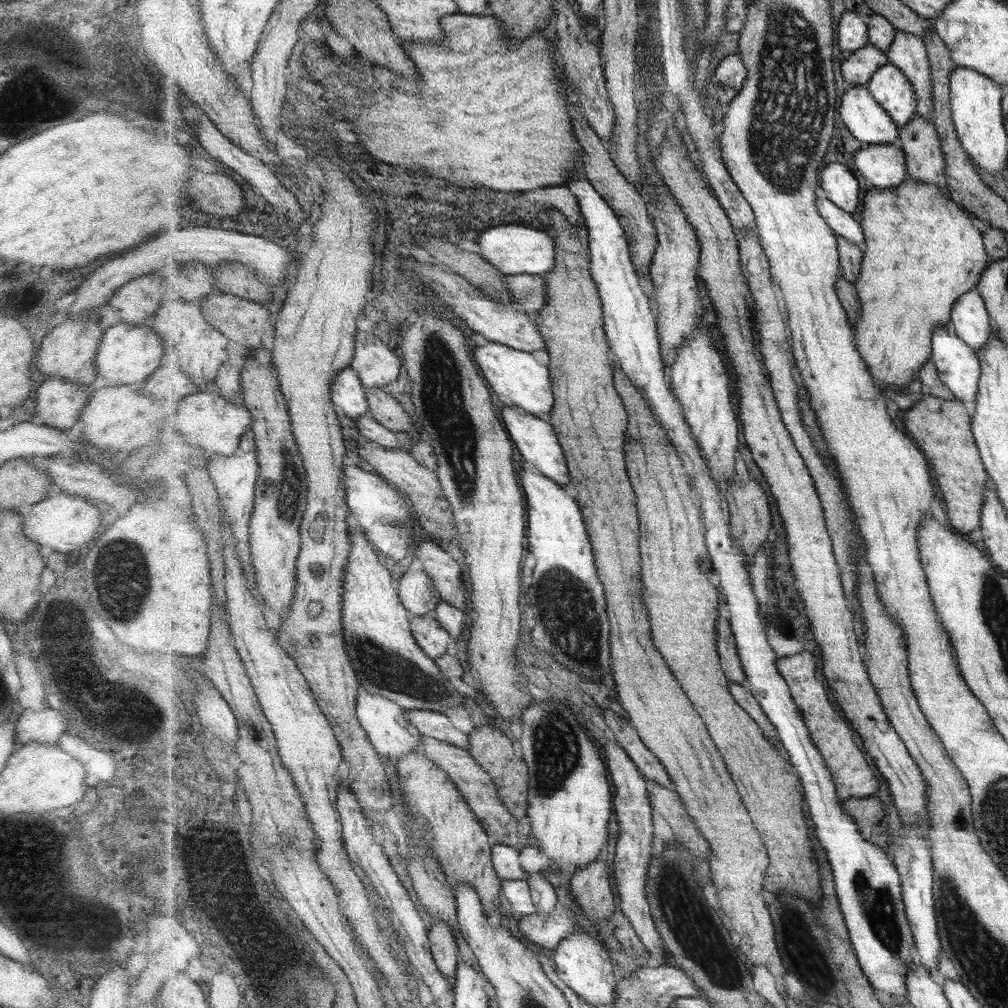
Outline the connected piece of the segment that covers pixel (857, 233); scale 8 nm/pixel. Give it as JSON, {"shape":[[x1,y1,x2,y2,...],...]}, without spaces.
{"shape":[[821,185,816,188,816,194,818,195,818,211,823,215,823,218,826,218,827,224,834,230,834,233,845,237,857,246,864,247,866,234,862,223,857,222,852,213,831,202,831,199,826,197,826,192]]}

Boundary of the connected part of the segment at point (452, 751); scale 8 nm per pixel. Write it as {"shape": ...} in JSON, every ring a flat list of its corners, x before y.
{"shape":[[422,735,421,744,424,747,426,756,439,766,439,768,443,769,449,775,449,778,458,786,459,792,469,802,471,810,474,811,479,822,482,822,482,825,486,827,487,834,495,842,511,845,517,847,519,850,527,848,527,846,535,846,536,841,534,840,534,836,519,834,519,828,517,828,519,822,517,822,515,815,510,813,506,803,502,801,501,794,498,793,497,782,483,769,483,766,478,763,473,754,463,747,458,747,427,735]]}

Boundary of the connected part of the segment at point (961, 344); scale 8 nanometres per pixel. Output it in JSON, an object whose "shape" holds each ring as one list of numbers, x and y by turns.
{"shape":[[951,322,934,330,932,361,938,366,940,379,959,400,977,400,982,359,974,348,959,338]]}

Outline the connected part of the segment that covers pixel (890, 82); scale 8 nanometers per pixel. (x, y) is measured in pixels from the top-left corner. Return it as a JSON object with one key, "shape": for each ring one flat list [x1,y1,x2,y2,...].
{"shape":[[887,64,879,68,867,87,900,127,917,116,918,95,913,83,897,66]]}

